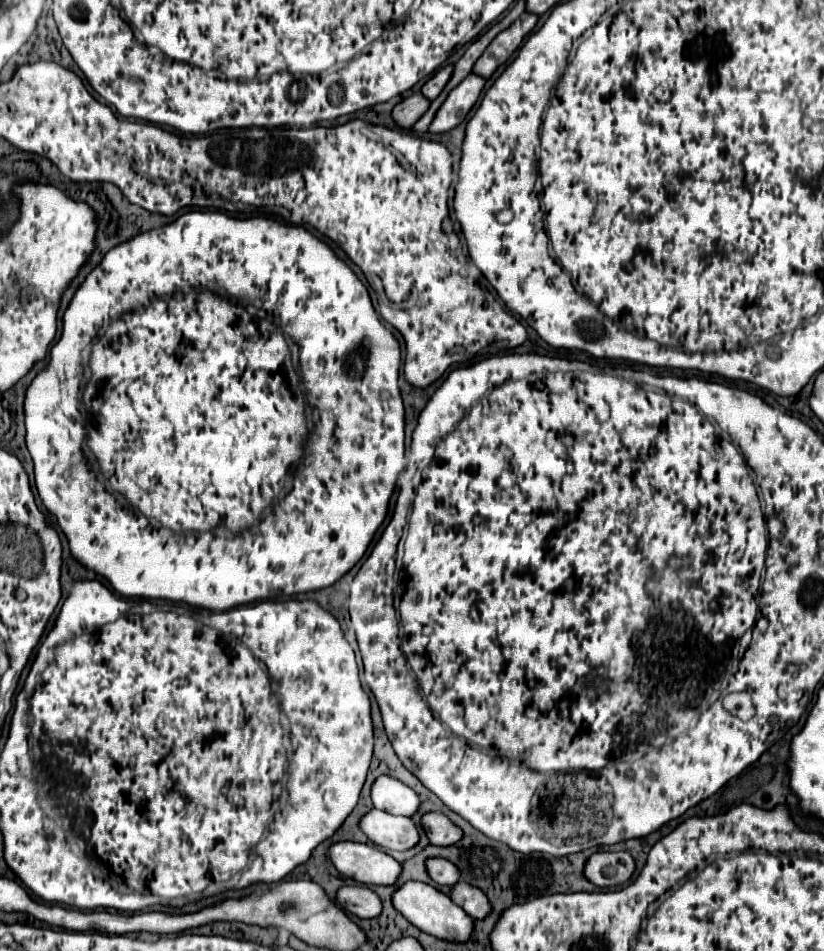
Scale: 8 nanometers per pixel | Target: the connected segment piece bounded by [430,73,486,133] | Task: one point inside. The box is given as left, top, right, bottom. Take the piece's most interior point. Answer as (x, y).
(457, 106)

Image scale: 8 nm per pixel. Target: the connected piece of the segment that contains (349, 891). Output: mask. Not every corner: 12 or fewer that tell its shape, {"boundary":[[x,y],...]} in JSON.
{"boundary":[[364,885],[342,887],[336,901],[360,919],[382,913],[382,901]]}

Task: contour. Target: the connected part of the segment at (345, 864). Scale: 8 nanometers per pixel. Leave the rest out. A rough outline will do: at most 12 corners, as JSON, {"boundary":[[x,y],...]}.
{"boundary":[[334,843],[330,859],[344,877],[394,885],[402,865],[366,843]]}

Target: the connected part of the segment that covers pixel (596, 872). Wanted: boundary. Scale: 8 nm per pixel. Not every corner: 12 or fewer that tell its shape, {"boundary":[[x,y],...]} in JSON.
{"boundary":[[628,851],[594,853],[586,877],[598,887],[624,885],[636,869]]}

